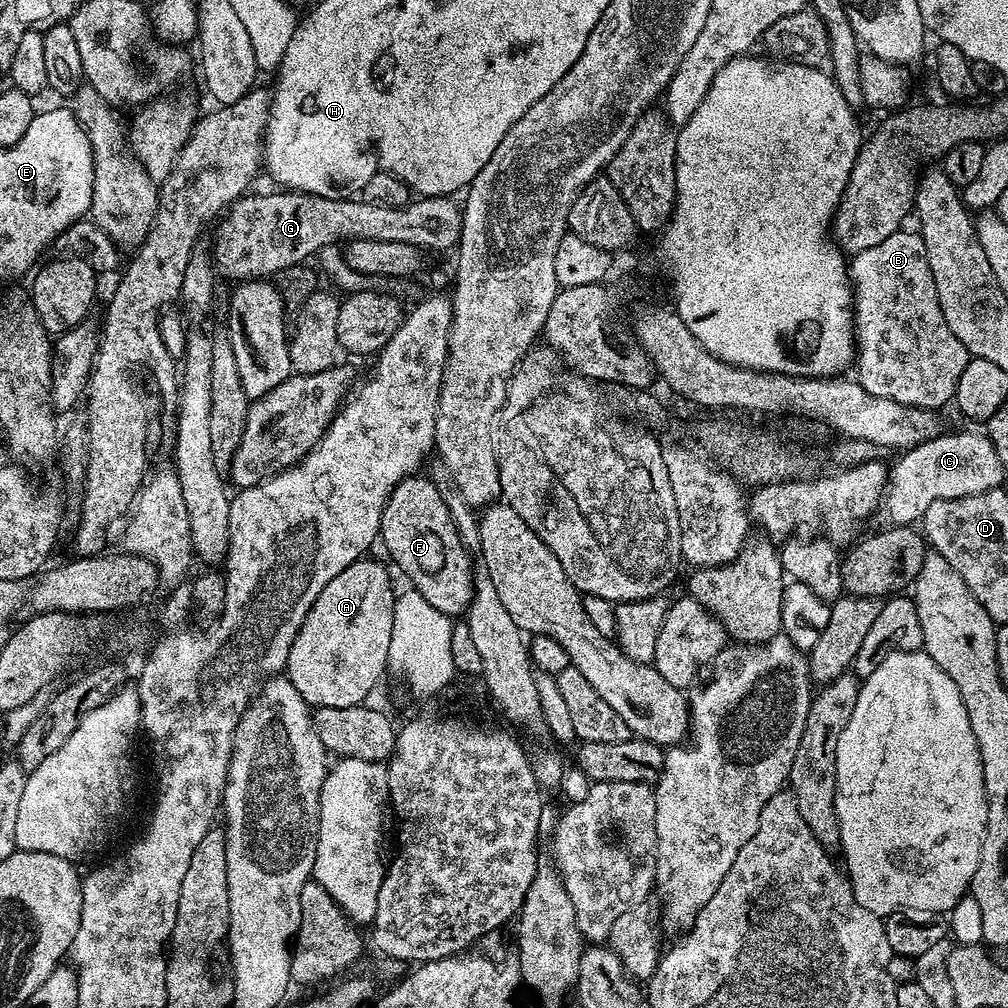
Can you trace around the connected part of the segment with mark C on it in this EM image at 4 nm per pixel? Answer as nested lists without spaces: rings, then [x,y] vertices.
[[[980,432],[941,434],[925,443],[907,449],[896,464],[889,469],[889,480],[884,496],[885,509],[888,508],[897,523],[912,524],[919,521],[929,503],[946,498],[966,497],[984,493],[999,487],[1004,481],[1004,460],[989,437]]]

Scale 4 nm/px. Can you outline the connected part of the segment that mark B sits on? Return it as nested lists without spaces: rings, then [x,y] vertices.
[[[899,230],[885,238],[876,246],[871,246],[864,252],[855,253],[854,259],[850,264],[850,283],[854,289],[854,328],[858,351],[854,361],[855,379],[872,396],[881,396],[884,399],[893,399],[894,402],[908,404],[910,407],[930,408],[933,410],[951,401],[956,395],[958,378],[962,378],[962,370],[966,370],[970,355],[962,342],[954,336],[954,332],[947,325],[946,318],[943,316],[942,306],[939,304],[938,290],[935,289],[934,274],[930,270],[930,262],[927,261],[926,246],[919,231]]]

